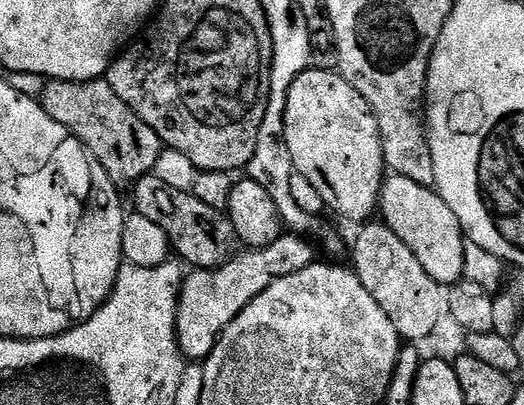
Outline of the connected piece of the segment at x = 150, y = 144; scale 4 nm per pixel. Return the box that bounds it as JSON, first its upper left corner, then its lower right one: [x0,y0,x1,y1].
[38,79,159,181]

